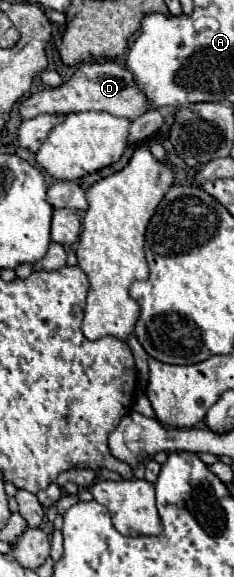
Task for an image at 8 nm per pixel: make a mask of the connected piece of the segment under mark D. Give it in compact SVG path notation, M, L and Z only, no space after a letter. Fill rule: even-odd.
M107 60L107 62L83 62L79 66L79 72L75 72L71 80L67 80L57 88L45 88L29 96L19 108L23 118L35 118L37 114L45 114L45 112L71 114L71 112L85 112L85 110L103 110L133 122L141 114L151 110L151 102L143 94L143 90L133 82L133 74L125 66Z

